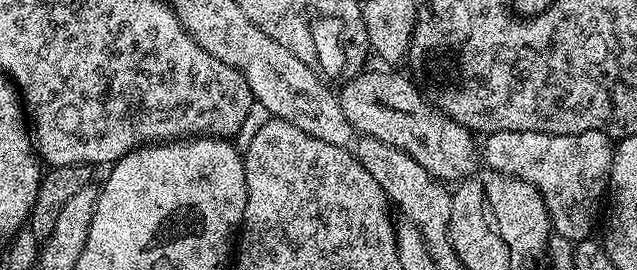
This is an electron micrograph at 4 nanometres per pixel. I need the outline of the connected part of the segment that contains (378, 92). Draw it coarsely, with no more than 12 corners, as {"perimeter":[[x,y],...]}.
{"perimeter":[[400,71],[338,89],[359,133],[459,183],[477,172],[469,129]]}

